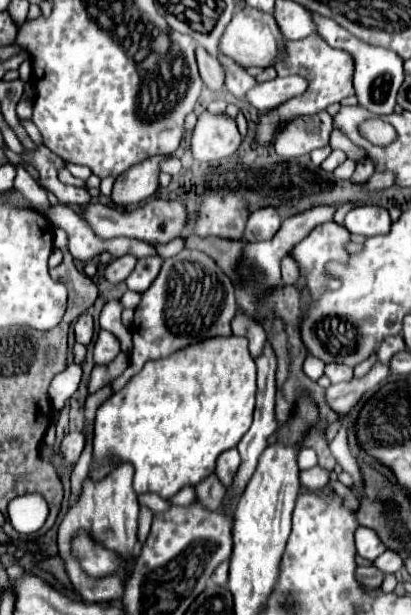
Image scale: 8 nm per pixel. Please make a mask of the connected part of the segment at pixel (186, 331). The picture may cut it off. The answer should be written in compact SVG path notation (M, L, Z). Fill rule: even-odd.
M182 249L178 255L164 259L164 265L162 265L158 277L154 279L150 289L142 293L142 301L134 311L134 321L130 325L130 333L132 333L132 341L134 341L130 363L128 363L128 369L112 383L112 393L118 393L136 373L142 371L144 363L148 363L148 361L158 361L158 359L170 357L172 353L176 353L188 345L194 345L194 343L200 343L200 341L206 341L212 337L230 337L232 335L230 321L236 315L236 311L238 311L238 307L236 307L236 299L234 299L232 281L224 271L218 269L218 265L208 255L204 255L200 251L192 251L192 249Z

